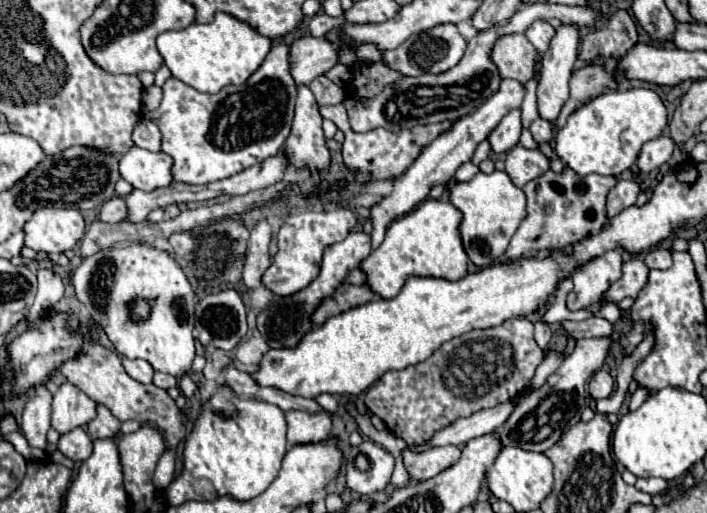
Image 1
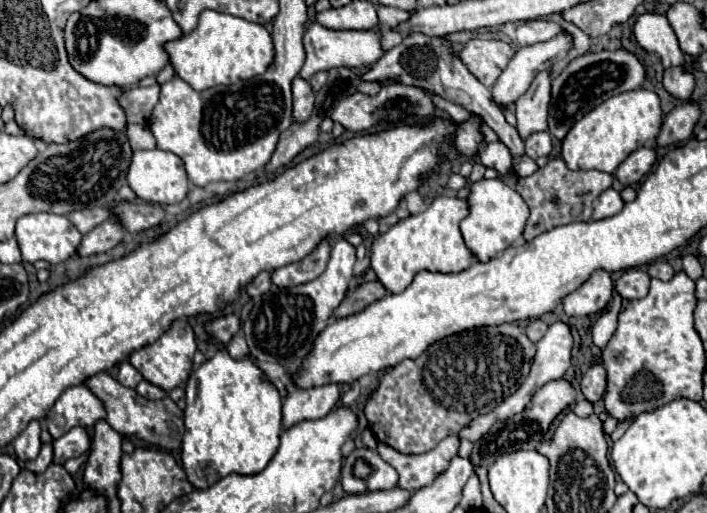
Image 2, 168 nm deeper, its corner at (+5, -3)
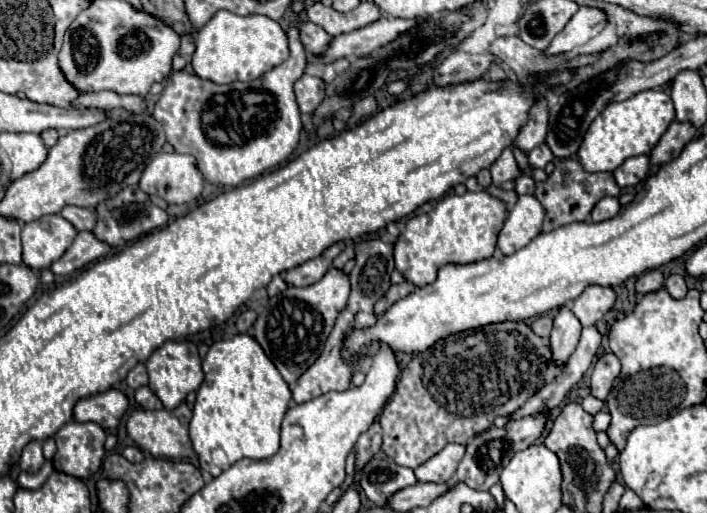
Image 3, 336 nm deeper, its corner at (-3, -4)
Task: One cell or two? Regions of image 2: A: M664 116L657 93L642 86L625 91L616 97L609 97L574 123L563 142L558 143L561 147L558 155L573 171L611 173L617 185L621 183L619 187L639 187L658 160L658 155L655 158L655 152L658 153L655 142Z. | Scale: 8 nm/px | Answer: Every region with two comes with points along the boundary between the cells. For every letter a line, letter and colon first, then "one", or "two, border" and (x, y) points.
A: two, border (654, 147), (641, 146), (633, 150), (616, 167), (614, 174)

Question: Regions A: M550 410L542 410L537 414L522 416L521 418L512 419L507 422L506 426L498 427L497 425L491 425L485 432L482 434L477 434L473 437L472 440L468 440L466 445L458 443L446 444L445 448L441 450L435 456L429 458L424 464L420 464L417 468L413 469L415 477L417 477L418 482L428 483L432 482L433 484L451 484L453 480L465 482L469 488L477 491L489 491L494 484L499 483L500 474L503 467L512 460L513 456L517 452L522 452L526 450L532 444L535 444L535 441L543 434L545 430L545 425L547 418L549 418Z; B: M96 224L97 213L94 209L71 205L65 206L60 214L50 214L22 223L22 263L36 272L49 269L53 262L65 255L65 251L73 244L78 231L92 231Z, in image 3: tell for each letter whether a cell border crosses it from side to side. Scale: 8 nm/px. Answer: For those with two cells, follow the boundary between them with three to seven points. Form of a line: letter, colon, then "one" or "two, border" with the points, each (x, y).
A: two, border (466, 445), (464, 454), (456, 467), (455, 479)
B: two, border (60, 212), (69, 222), (78, 230)

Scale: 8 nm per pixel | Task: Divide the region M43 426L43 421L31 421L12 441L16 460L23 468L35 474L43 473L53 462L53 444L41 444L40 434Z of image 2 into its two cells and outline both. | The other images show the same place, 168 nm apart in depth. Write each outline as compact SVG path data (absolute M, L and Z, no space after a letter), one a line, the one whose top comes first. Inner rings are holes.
M34 420L29 422L26 429L12 441L13 449L15 449L15 458L21 465L36 459L41 450L40 434L43 428L43 421Z
M47 443L41 446L39 455L36 459L26 462L22 465L23 468L32 471L35 474L41 474L53 462L53 444Z

